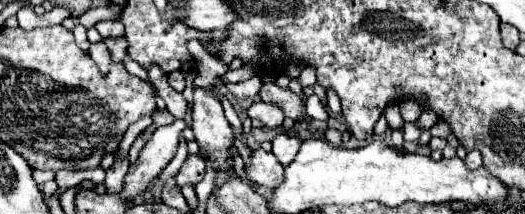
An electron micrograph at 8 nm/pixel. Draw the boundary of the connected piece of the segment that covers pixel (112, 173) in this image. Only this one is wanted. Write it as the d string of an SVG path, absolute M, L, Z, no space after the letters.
M128 157L116 159L114 165L106 171L106 181L104 181L104 183L106 183L106 189L108 189L110 195L122 191L122 187L124 187L124 175L126 175L126 171L128 171L128 165L130 165Z

